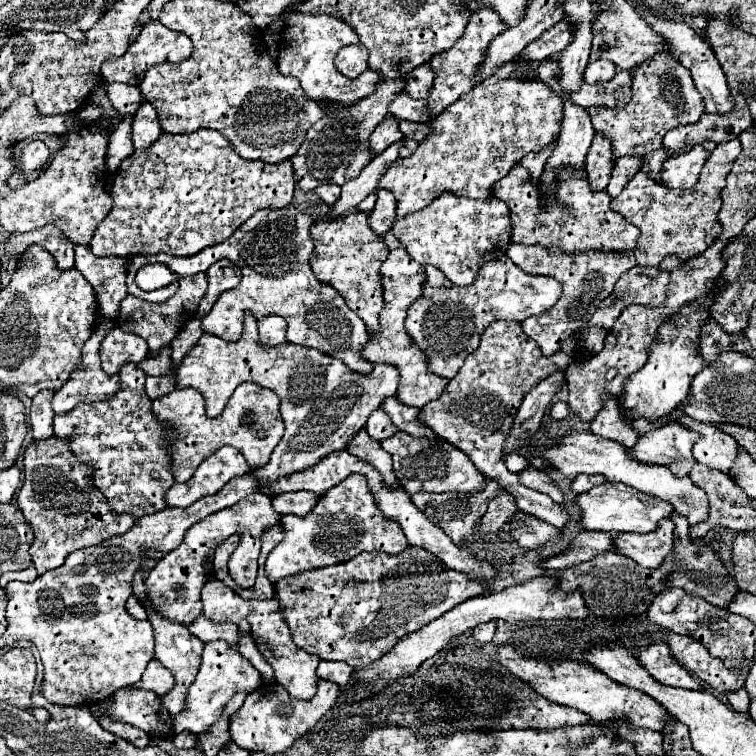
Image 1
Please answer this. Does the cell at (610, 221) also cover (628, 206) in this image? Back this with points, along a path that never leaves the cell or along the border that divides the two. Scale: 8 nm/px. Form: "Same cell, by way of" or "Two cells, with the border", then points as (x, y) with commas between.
Two cells, with the border (612, 197), (611, 208), (620, 215), (623, 215), (627, 222), (630, 222), (640, 230), (639, 239), (633, 251)

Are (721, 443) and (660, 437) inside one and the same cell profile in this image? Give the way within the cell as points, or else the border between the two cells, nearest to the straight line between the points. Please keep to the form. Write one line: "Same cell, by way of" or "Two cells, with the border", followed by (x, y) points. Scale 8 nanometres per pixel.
Two cells, with the border (674, 420), (685, 428), (699, 433), (699, 441), (695, 442), (692, 449), (692, 455), (696, 463)

